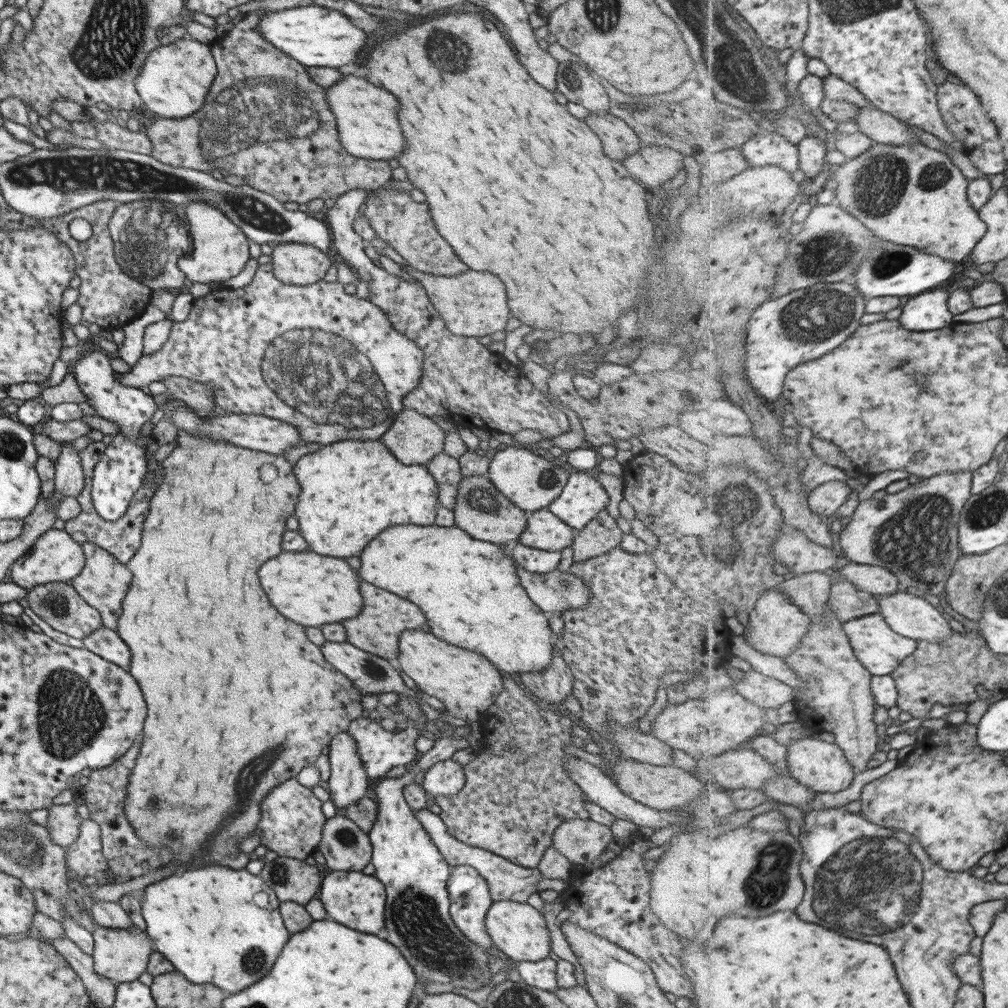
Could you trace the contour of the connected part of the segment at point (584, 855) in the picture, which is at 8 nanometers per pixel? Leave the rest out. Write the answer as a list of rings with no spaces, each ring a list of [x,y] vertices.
[[[591,819],[561,821],[553,830],[551,847],[555,847],[565,859],[575,866],[592,864],[612,840],[611,827]]]

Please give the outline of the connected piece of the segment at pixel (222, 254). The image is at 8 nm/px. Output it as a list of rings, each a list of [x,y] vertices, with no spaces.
[[[189,202],[182,206],[192,248],[177,259],[179,270],[190,283],[223,282],[241,272],[248,256],[248,244],[245,234],[217,208],[205,202]]]

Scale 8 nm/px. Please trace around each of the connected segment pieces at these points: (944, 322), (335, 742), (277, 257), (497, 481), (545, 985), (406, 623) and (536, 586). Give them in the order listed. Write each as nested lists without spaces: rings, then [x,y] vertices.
[[[943,289],[910,297],[902,308],[901,324],[915,332],[941,330],[953,323],[955,318],[949,308],[951,294]]]
[[[346,730],[333,736],[328,744],[329,778],[324,787],[337,814],[355,804],[367,792],[367,774],[359,762],[355,740]]]
[[[277,243],[272,250],[272,275],[283,284],[313,284],[331,266],[328,256],[309,244]]]
[[[509,445],[500,447],[490,454],[485,476],[505,498],[530,514],[545,508],[557,498],[569,474],[565,472],[564,464],[546,460],[525,448]]]
[[[549,957],[537,962],[516,961],[514,970],[520,976],[520,980],[531,987],[553,992],[558,986],[556,983],[556,962]]]
[[[359,578],[358,590],[362,597],[363,606],[361,606],[357,618],[341,621],[341,627],[347,634],[346,641],[352,644],[354,648],[377,656],[387,662],[390,659],[395,659],[398,656],[399,633],[409,630],[409,628],[415,629],[423,624],[421,610],[417,606],[409,604],[407,600],[401,600],[399,596],[363,582],[361,578]]]
[[[513,564],[513,567],[527,597],[543,613],[563,614],[570,609],[585,609],[590,604],[592,593],[587,585],[567,570],[535,573],[525,570],[519,564]]]

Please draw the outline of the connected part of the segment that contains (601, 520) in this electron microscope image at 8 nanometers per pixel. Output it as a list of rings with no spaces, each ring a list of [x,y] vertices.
[[[601,512],[593,524],[587,523],[580,530],[575,530],[571,546],[572,564],[579,564],[581,560],[589,560],[593,556],[601,556],[603,552],[609,552],[611,548],[617,548],[621,536],[621,528],[617,527],[617,523],[605,512]]]

